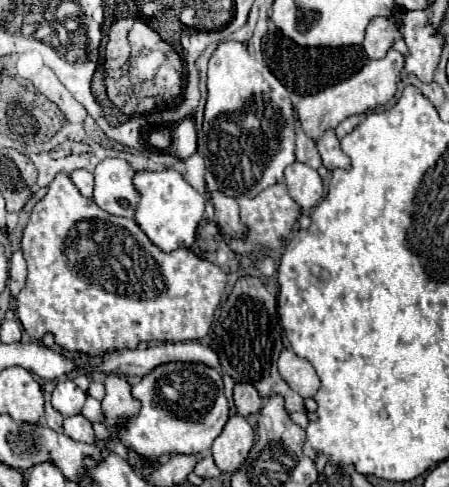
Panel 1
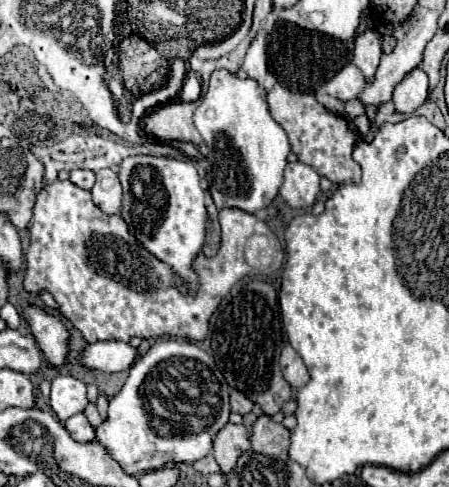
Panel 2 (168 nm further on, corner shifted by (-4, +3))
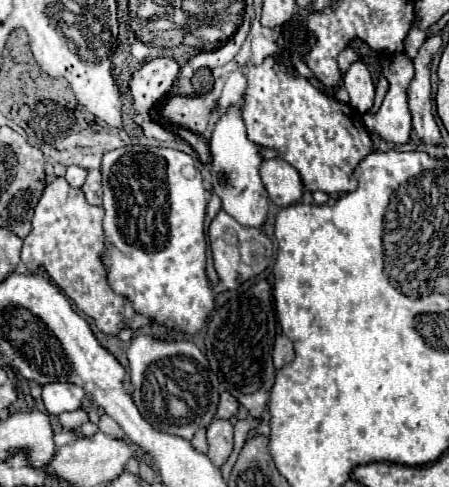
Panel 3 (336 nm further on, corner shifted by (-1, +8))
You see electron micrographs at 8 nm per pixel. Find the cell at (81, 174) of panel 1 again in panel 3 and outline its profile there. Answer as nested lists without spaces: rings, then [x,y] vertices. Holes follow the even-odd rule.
[[[68,166],[68,170],[66,170],[66,180],[68,180],[68,184],[72,186],[72,188],[80,188],[82,184],[84,184],[84,180],[86,180],[86,170],[84,168],[80,168],[80,166]]]

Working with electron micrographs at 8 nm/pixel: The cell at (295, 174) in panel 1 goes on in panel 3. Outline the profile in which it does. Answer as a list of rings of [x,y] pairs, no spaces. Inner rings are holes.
[[[264,160],[260,168],[260,176],[268,198],[278,206],[290,206],[298,202],[304,194],[304,186],[300,174],[284,160]]]

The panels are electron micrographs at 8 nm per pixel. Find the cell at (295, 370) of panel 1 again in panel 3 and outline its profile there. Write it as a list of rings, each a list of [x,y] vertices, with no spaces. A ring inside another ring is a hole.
[[[280,334],[280,336],[276,338],[272,356],[274,356],[274,366],[276,366],[276,368],[282,368],[284,364],[288,364],[288,362],[294,360],[294,348],[292,348],[292,342],[290,342],[284,334]]]

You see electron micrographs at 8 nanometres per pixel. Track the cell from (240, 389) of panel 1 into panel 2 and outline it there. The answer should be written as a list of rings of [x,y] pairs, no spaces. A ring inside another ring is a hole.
[[[231,391],[231,411],[235,413],[241,413],[241,415],[247,415],[253,411],[253,401],[249,401],[249,397],[245,397],[245,393],[237,393],[237,391]]]

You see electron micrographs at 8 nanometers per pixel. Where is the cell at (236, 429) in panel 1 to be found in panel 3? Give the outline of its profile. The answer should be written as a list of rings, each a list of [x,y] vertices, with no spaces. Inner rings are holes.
[[[214,418],[206,428],[206,438],[208,438],[208,458],[212,460],[214,466],[220,468],[232,452],[234,444],[232,424],[228,420]]]

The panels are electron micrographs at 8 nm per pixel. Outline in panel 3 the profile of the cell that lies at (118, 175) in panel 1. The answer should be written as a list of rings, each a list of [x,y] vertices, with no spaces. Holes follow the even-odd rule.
[[[90,170],[88,178],[86,178],[84,186],[82,186],[82,192],[84,192],[86,200],[90,204],[94,204],[94,206],[102,204],[102,184],[100,184],[100,180],[102,180],[100,170]]]

